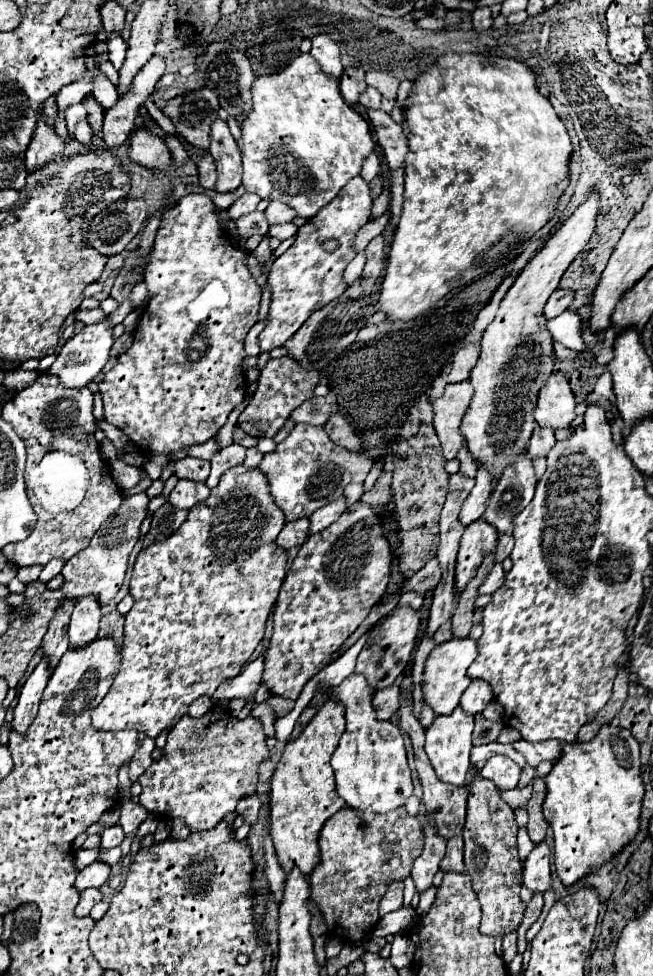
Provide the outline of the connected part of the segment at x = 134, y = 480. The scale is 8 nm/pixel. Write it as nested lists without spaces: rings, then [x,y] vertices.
[[[115,460],[110,466],[110,474],[114,476],[114,482],[126,490],[126,488],[132,488],[136,486],[140,480],[142,480],[142,470],[134,468],[134,466],[128,466],[122,460]]]

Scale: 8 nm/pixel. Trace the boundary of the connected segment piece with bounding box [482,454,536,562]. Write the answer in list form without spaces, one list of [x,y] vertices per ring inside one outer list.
[[[520,454],[520,458],[516,458],[516,462],[512,466],[508,466],[508,470],[504,470],[502,478],[496,482],[494,492],[488,500],[486,512],[484,512],[484,520],[488,524],[492,524],[498,532],[498,546],[496,546],[496,562],[502,562],[504,558],[510,556],[512,546],[514,546],[514,536],[512,536],[512,518],[524,510],[532,498],[534,498],[534,488],[536,488],[536,474],[534,474],[534,466],[530,462],[530,458],[526,454]]]

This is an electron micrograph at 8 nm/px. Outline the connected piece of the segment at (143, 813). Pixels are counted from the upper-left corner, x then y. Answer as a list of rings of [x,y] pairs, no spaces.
[[[128,800],[122,804],[122,810],[120,810],[120,826],[126,834],[134,832],[144,820],[148,818],[148,810],[144,810],[144,806]]]

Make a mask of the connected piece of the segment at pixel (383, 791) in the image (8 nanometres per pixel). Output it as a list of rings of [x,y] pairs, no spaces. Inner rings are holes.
[[[364,674],[348,676],[332,696],[344,704],[346,730],[340,738],[340,746],[332,756],[332,768],[336,774],[336,792],[354,810],[388,812],[402,806],[412,796],[410,768],[406,760],[402,732],[392,722],[380,722],[372,708],[374,688],[368,684]]]

